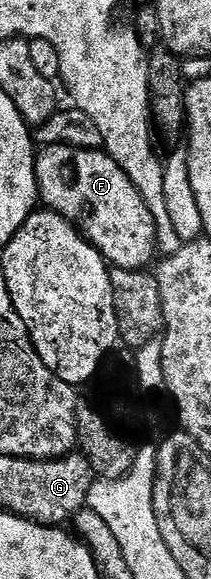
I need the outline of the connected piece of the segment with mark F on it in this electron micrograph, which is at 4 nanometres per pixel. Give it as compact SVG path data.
M48 144L37 153L33 169L38 175L41 203L49 211L57 212L59 216L70 221L115 269L145 269L142 267L154 256L154 243L158 240L160 229L154 223L154 216L144 202L142 193L109 152L96 148L75 148L68 144Z

